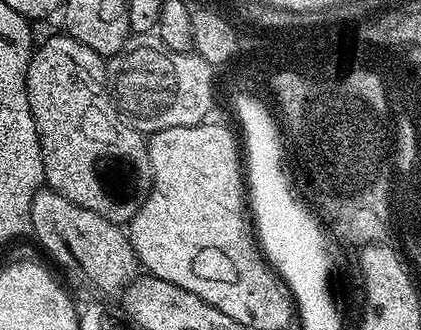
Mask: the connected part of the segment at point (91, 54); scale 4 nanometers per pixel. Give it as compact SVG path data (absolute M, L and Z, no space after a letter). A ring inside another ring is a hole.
M60 35L61 37L49 37L45 42L38 44L33 50L33 58L29 61L27 67L27 99L31 107L31 115L35 119L35 127L39 135L41 144L41 154L43 155L43 167L45 168L45 181L48 188L58 192L59 195L65 196L72 203L78 204L79 207L85 207L89 211L95 211L96 214L103 216L104 219L116 223L128 223L132 221L133 216L143 207L143 203L149 197L149 190L153 188L153 172L149 162L149 146L146 138L138 133L136 128L119 112L107 84L107 65L101 56L91 47L79 43L74 37Z

